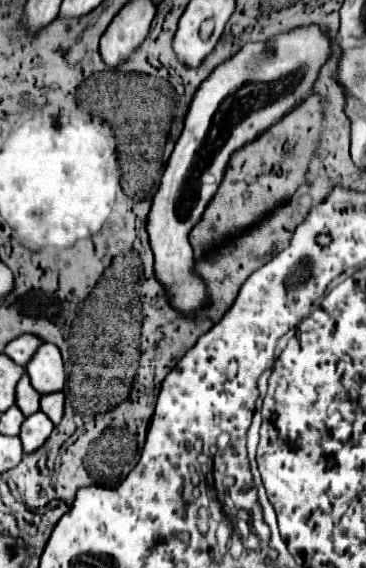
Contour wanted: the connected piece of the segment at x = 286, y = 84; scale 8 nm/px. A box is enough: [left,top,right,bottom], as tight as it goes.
[147,24,331,312]

